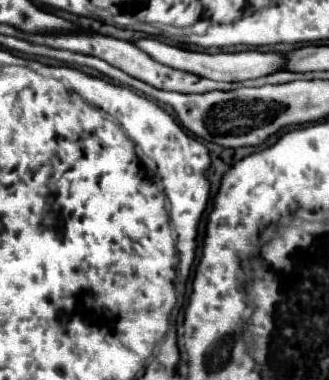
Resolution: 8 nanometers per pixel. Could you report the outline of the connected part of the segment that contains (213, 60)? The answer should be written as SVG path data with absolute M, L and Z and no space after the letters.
M144 37L138 41L132 41L140 51L148 53L154 61L176 67L180 71L188 71L206 79L214 81L246 81L246 79L256 79L262 75L270 75L282 69L284 57L280 53L258 53L258 51L240 51L240 53L202 53L202 51L188 51L176 45L168 45L166 41L158 37Z

